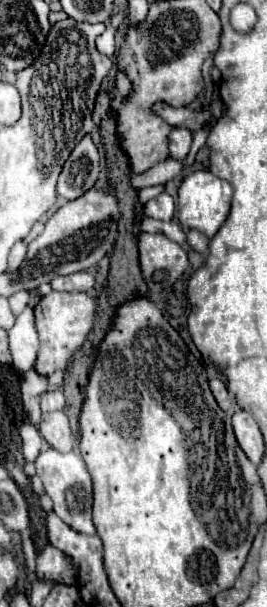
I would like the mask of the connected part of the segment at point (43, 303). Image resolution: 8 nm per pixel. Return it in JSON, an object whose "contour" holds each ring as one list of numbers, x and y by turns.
{"contour":[[50,291,40,299,40,303,34,307,36,313,36,329,40,335,40,351,36,359,36,371,38,375,50,377,54,371,66,371,76,351,82,349,88,335,92,333,94,319,96,319,96,295,94,293,68,293,68,291]]}

